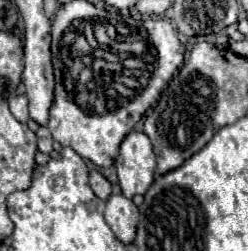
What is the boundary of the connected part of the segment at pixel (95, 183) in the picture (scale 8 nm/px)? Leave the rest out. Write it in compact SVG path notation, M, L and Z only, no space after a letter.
M91 171L91 173L89 173L89 183L91 183L93 193L95 193L99 199L107 199L107 197L111 195L111 183L109 183L99 171Z

